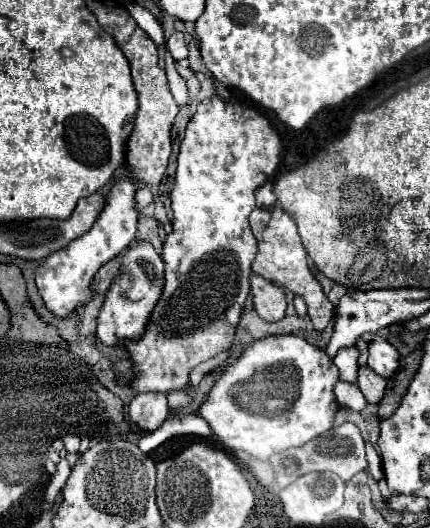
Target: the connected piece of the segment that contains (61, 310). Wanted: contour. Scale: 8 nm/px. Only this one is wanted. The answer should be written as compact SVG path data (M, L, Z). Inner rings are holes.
M129 171L123 173L123 177L115 179L115 187L109 193L107 207L101 211L101 217L97 219L97 225L89 229L89 233L81 235L77 241L71 241L67 247L59 249L57 253L49 255L45 263L37 269L35 281L39 287L39 293L43 297L45 307L59 319L67 319L73 311L79 309L79 305L85 305L93 297L93 275L115 255L129 249L129 245L135 241L137 233L137 209L133 205L133 193L139 185L129 177Z

